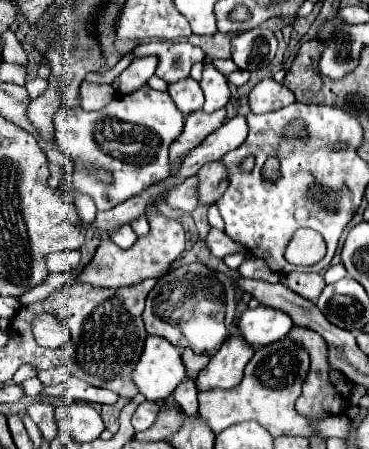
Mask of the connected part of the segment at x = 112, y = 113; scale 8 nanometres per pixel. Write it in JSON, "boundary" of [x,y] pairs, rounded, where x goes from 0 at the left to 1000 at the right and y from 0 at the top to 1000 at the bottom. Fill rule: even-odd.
{"boundary":[[[390,189],[363,207],[314,212],[309,225],[271,247],[163,238],[146,256],[146,283],[157,327],[206,363],[195,408],[211,425],[249,434],[266,470],[293,470],[314,461],[314,452],[374,434],[390,416],[461,390],[455,327],[499,283],[499,256],[455,207]],[[260,376],[293,381],[309,408],[276,403]]]}

